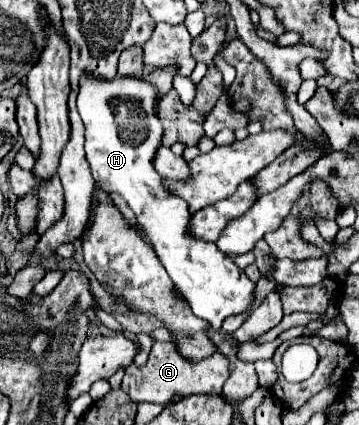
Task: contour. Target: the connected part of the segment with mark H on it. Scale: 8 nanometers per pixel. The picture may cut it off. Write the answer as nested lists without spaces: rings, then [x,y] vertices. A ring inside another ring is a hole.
[[[84,78],[84,82],[80,82],[78,112],[86,126],[86,158],[96,186],[126,198],[136,214],[138,228],[152,240],[158,260],[184,294],[192,312],[210,322],[214,330],[218,330],[228,316],[248,312],[256,296],[256,284],[232,258],[220,254],[214,242],[200,242],[186,232],[190,220],[186,202],[168,194],[160,174],[154,170],[152,162],[162,140],[162,126],[156,114],[156,88],[138,78],[116,78],[116,82],[92,82],[92,78]],[[118,104],[124,104],[130,112],[130,134],[128,130],[122,132],[114,128],[114,108]]]

